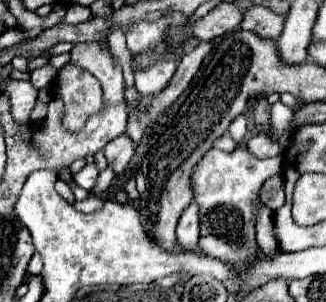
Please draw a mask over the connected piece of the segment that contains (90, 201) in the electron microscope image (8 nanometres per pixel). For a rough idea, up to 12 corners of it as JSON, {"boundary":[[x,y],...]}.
{"boundary":[[86,198],[76,202],[74,208],[80,212],[96,212],[102,208],[100,198]]}

